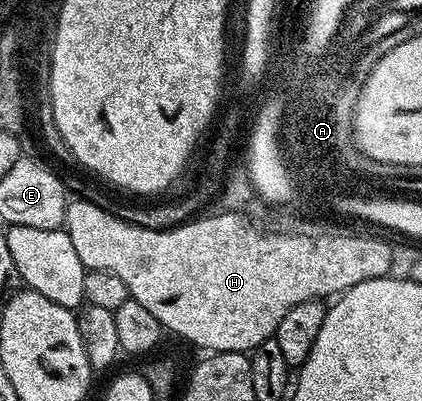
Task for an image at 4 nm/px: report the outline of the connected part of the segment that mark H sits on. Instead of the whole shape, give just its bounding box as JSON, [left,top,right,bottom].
[63,197,393,354]

